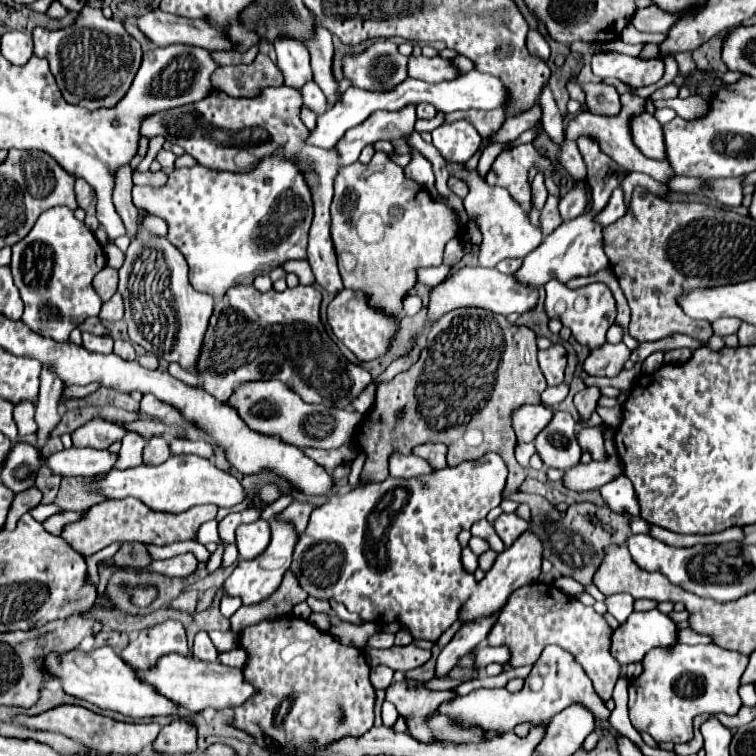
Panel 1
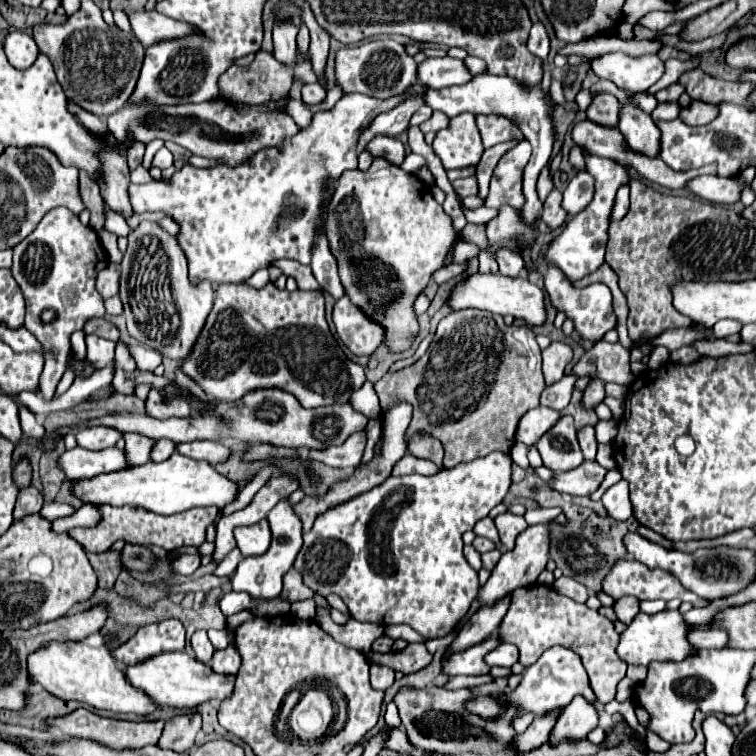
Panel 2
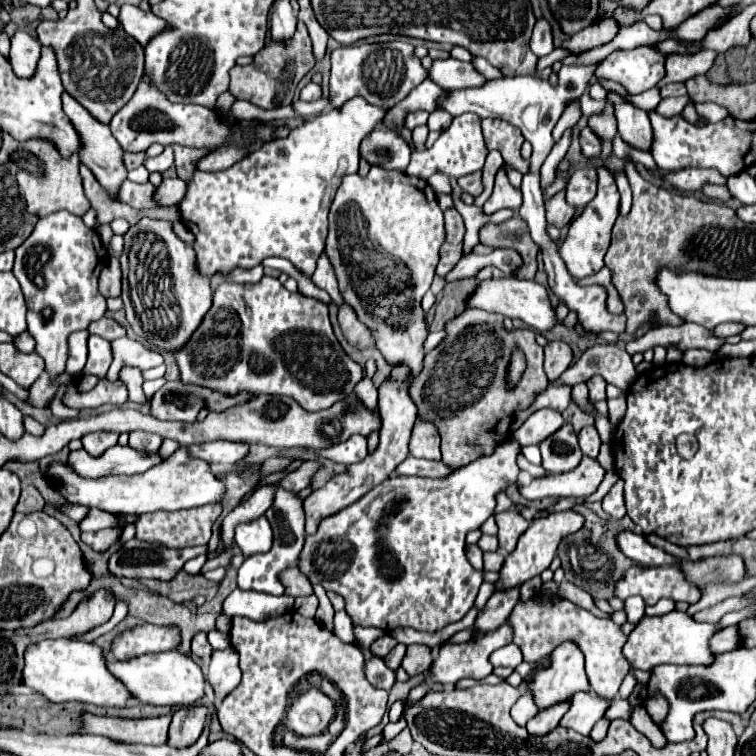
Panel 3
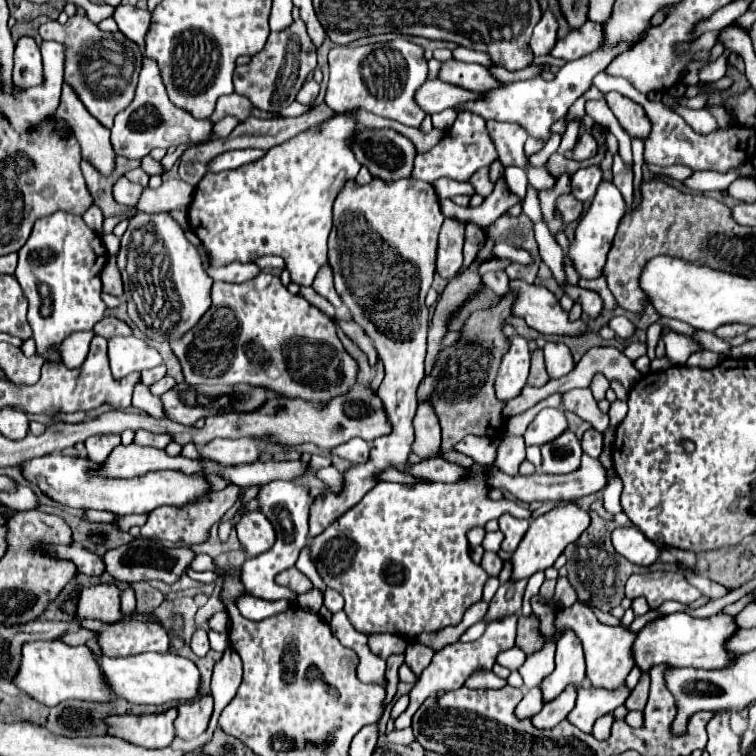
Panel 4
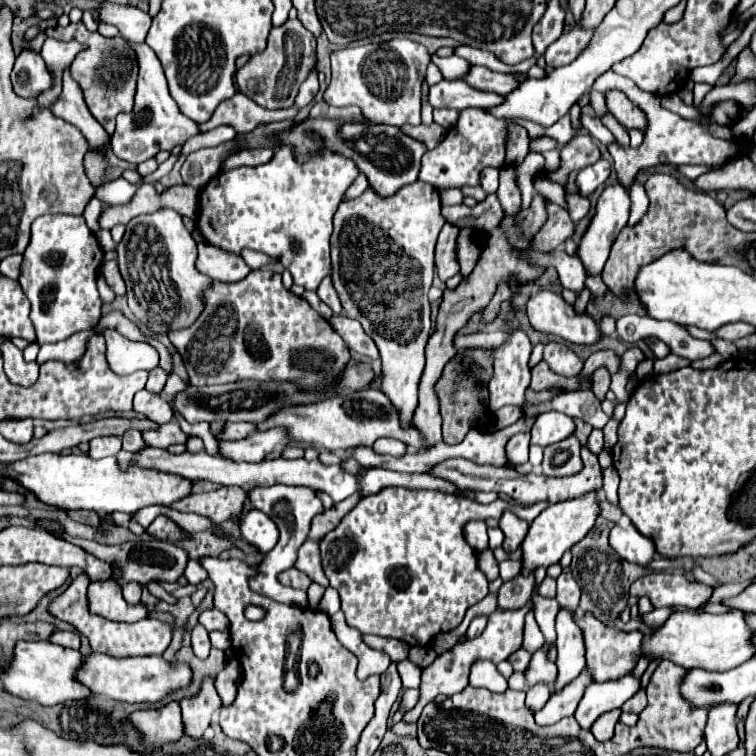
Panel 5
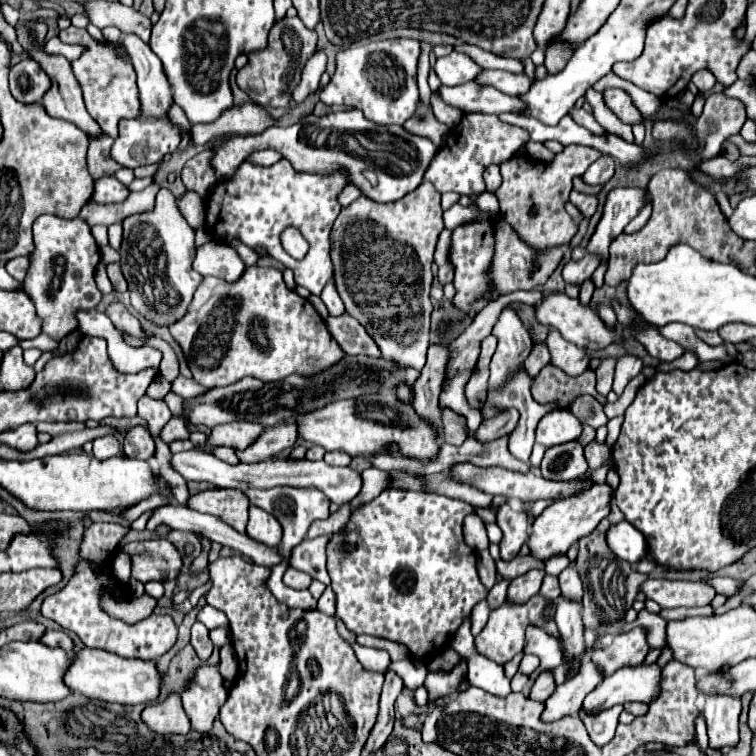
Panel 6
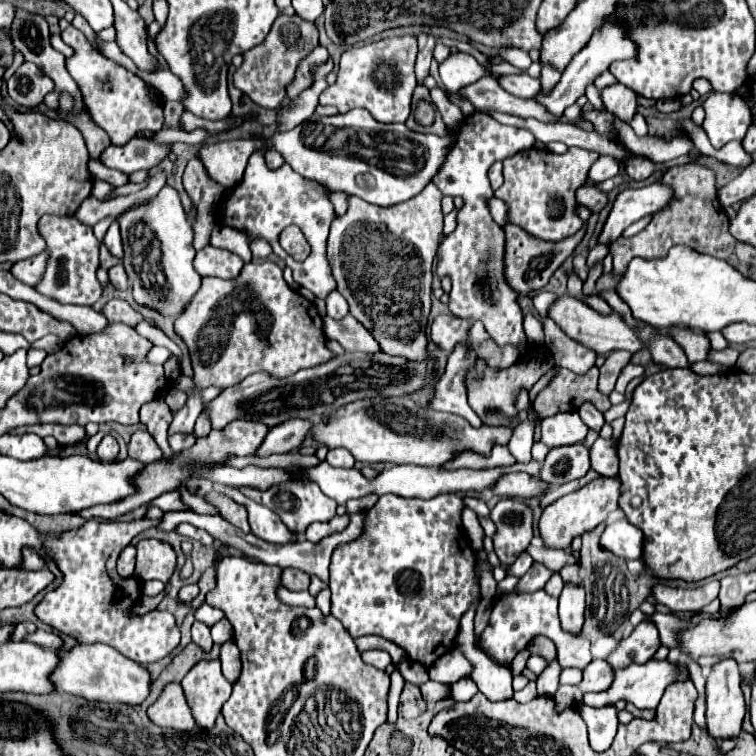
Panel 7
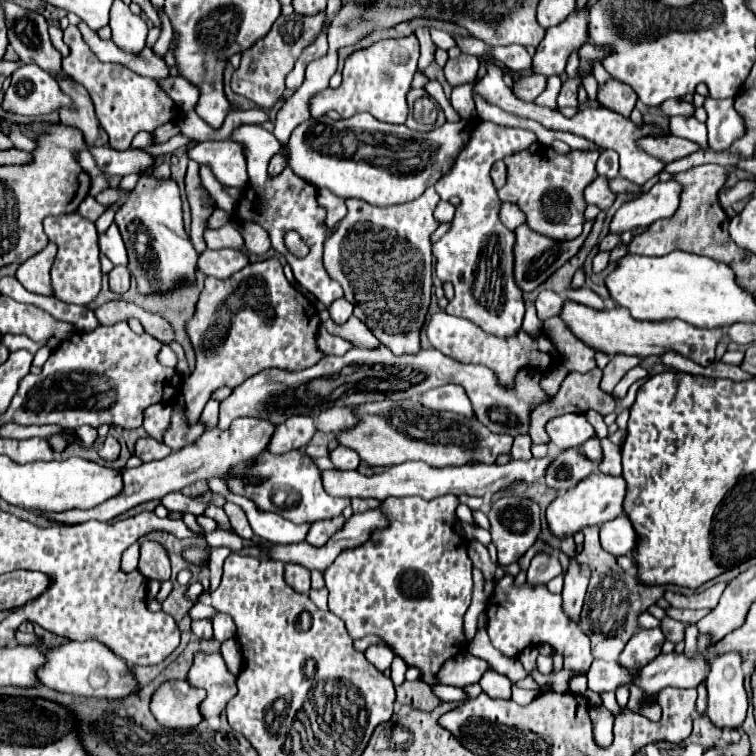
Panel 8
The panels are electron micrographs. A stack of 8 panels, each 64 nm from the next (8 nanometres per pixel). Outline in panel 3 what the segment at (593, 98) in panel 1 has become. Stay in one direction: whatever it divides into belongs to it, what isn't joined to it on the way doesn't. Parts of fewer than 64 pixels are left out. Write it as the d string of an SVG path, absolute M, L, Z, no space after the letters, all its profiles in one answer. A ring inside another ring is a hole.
M606 100L606 106L604 110L592 114L588 118L588 126L598 134L600 140L602 140L602 152L600 156L594 157L594 159L605 160L612 152L612 138L618 134L616 130L616 116L614 116L614 106L612 102Z

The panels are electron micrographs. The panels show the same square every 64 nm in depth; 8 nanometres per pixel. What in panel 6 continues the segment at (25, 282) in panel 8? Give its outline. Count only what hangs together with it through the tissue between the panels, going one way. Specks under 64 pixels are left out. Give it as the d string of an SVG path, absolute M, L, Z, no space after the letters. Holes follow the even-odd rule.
M20 256L20 258L12 258L12 260L8 260L6 262L6 272L12 276L12 278L16 278L16 280L24 280L24 270L28 268L28 258L24 258L24 256Z

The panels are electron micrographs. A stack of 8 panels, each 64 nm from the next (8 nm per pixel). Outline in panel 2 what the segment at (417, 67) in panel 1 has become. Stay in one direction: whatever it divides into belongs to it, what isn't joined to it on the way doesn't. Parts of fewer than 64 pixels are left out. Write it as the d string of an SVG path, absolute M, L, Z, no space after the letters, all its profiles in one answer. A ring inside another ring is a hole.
M426 58L418 64L416 76L422 84L432 88L444 88L452 84L464 84L472 74L466 70L462 60L456 58Z

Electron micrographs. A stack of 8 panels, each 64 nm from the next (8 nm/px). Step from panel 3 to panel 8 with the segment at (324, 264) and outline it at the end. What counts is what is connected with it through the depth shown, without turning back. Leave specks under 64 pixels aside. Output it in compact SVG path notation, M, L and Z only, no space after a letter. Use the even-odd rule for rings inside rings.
M338 298L334 300L330 306L328 306L328 312L330 312L330 318L338 324L346 322L350 316L352 316L352 304L348 304L344 298Z

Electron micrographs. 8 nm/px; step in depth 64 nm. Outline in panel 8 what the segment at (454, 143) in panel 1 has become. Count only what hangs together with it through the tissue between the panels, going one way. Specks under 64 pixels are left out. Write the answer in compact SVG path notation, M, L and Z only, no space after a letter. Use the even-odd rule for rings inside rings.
M478 120L466 146L460 150L452 168L436 182L436 192L442 200L458 196L462 202L456 208L452 228L434 244L436 276L454 284L454 298L448 302L446 312L452 316L468 318L484 332L498 338L512 338L522 328L524 300L522 292L512 278L512 230L504 228L498 220L500 198L490 180L490 168L496 160L502 160L518 150L524 150L536 142L536 134L522 128L498 126L494 122Z

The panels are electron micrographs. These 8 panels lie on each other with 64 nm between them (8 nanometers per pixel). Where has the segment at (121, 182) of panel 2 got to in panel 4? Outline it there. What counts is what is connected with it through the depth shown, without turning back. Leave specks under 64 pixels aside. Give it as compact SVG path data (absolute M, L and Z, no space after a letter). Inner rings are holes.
M70 86L62 88L62 100L56 116L70 124L74 138L80 144L82 160L90 162L100 174L112 176L116 170L116 152L110 142L110 130L84 108Z

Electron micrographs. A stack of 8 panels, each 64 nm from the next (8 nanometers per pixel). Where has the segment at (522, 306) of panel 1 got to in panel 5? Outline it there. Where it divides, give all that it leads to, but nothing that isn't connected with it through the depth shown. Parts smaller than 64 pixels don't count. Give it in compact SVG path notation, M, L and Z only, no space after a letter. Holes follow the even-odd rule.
M538 290L528 298L526 316L534 330L560 336L576 344L592 344L602 334L588 314L576 314L560 294L552 290Z

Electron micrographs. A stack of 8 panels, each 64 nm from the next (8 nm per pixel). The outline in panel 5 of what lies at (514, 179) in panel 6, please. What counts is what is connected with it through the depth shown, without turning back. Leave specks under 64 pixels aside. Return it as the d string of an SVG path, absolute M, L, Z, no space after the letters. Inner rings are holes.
M582 134L582 136L576 136L570 144L566 144L560 150L560 160L562 160L560 168L554 174L548 174L548 176L552 180L556 180L558 184L564 184L570 170L582 170L584 166L600 160L600 150L590 136ZM508 166L500 168L500 188L498 188L498 200L506 214L518 214L520 210L520 190L514 180L514 170ZM548 202L548 222L540 228L540 232L534 236L532 250L540 252L552 252L556 250L566 238L570 238L574 232L574 222L570 220L568 212L562 206L556 206Z

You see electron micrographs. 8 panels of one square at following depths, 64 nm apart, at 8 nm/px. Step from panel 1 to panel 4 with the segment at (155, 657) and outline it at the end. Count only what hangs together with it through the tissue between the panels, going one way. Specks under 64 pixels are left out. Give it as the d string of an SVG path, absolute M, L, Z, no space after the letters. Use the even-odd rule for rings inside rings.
M88 620L88 622L82 622L82 628L98 632L100 648L106 656L134 656L134 654L142 654L142 652L168 652L168 648L170 648L170 638L158 622L124 620L118 624L102 624L96 620Z

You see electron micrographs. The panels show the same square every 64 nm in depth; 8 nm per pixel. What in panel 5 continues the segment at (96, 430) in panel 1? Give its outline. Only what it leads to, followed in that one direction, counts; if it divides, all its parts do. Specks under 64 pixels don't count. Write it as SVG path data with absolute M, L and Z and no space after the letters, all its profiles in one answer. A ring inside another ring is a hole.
M102 436L102 438L92 438L88 446L90 446L88 456L100 460L100 458L114 456L122 448L122 440L118 436Z

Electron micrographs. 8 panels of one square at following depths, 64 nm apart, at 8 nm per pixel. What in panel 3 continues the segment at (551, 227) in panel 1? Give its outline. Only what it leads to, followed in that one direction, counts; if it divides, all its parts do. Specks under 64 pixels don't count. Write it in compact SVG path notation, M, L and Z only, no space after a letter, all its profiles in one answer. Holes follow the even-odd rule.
M564 192L554 194L552 198L544 200L544 204L546 204L546 220L548 220L548 224L552 224L556 228L566 226L572 220L572 216L576 214L576 210L566 204Z

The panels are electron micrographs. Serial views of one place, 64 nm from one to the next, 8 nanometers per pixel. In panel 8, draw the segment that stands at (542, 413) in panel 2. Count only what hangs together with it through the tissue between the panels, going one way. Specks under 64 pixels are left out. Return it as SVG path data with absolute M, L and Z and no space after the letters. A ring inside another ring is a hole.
M564 414L556 416L546 424L550 444L558 450L578 448L594 436L594 428L582 414Z

